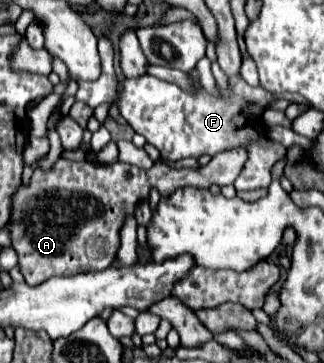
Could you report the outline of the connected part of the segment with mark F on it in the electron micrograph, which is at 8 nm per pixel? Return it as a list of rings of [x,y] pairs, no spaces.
[[[100,38],[98,54],[102,58],[102,74],[94,82],[78,80],[76,100],[86,102],[93,109],[100,106],[102,102],[110,102],[110,104],[116,102],[118,112],[136,130],[136,134],[142,134],[148,144],[158,148],[162,158],[172,162],[188,158],[188,156],[192,158],[198,158],[202,154],[214,156],[224,150],[246,148],[248,160],[240,176],[236,178],[234,188],[256,190],[256,188],[270,186],[272,166],[286,156],[286,148],[266,134],[262,116],[254,116],[250,106],[262,106],[266,110],[276,100],[274,94],[262,88],[254,88],[246,84],[242,76],[238,76],[238,78],[228,78],[228,88],[226,90],[216,88],[218,96],[212,96],[200,86],[198,70],[190,72],[190,80],[194,82],[194,92],[182,90],[178,84],[164,82],[146,74],[140,78],[118,82],[118,76],[112,66],[114,50],[108,38]]]

